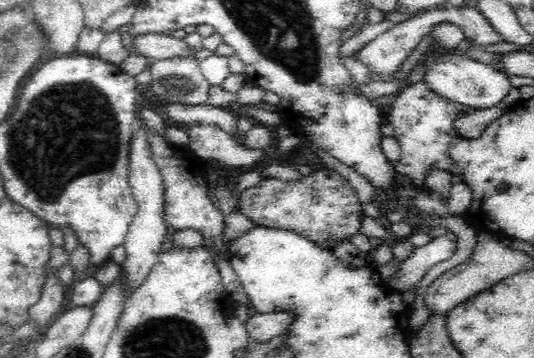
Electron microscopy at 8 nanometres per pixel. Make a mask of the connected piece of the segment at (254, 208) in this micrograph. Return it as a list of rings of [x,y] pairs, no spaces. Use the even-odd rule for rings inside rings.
[[[334,169],[304,175],[299,182],[264,178],[256,186],[241,191],[239,211],[260,226],[291,230],[330,250],[342,243],[345,236],[359,233],[363,216],[356,191]]]

